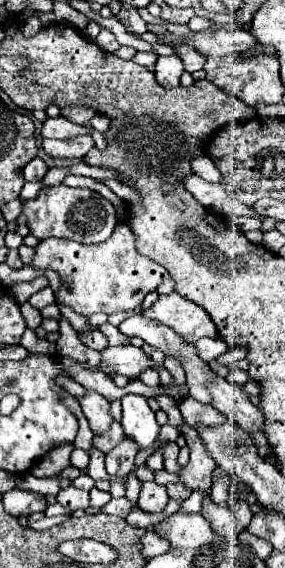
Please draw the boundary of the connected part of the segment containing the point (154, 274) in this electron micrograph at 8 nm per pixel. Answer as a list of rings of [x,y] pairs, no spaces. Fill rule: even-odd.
[[[118,223],[112,237],[100,245],[82,245],[54,237],[44,239],[38,243],[30,265],[34,269],[58,273],[62,285],[56,291],[56,301],[68,305],[82,317],[92,313],[110,315],[116,311],[132,311],[150,291],[170,277],[162,265],[136,251],[134,233],[126,223]]]

